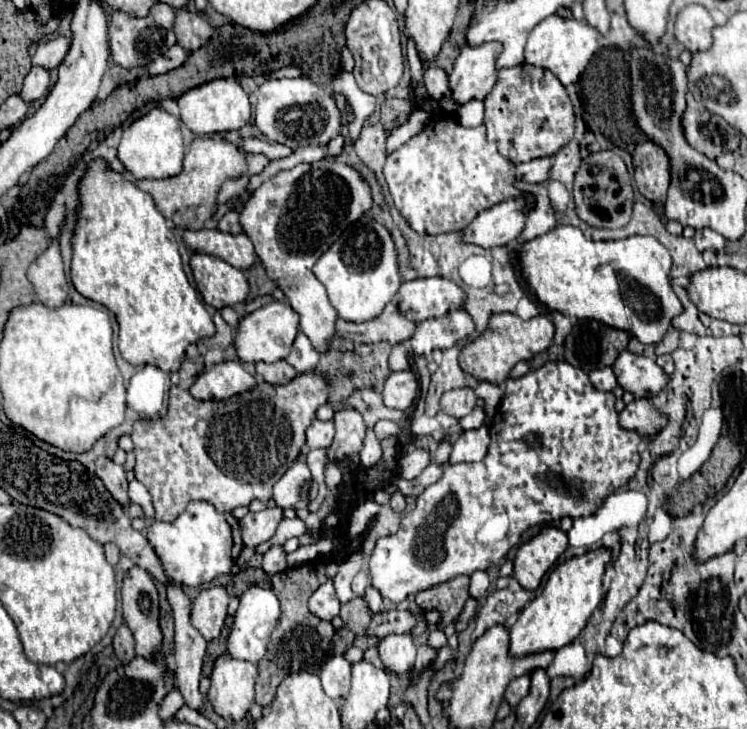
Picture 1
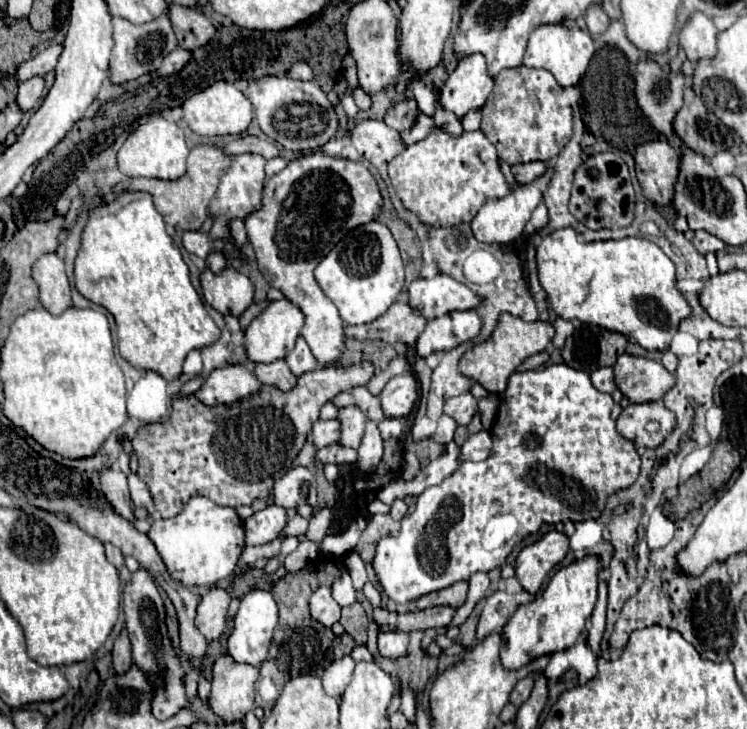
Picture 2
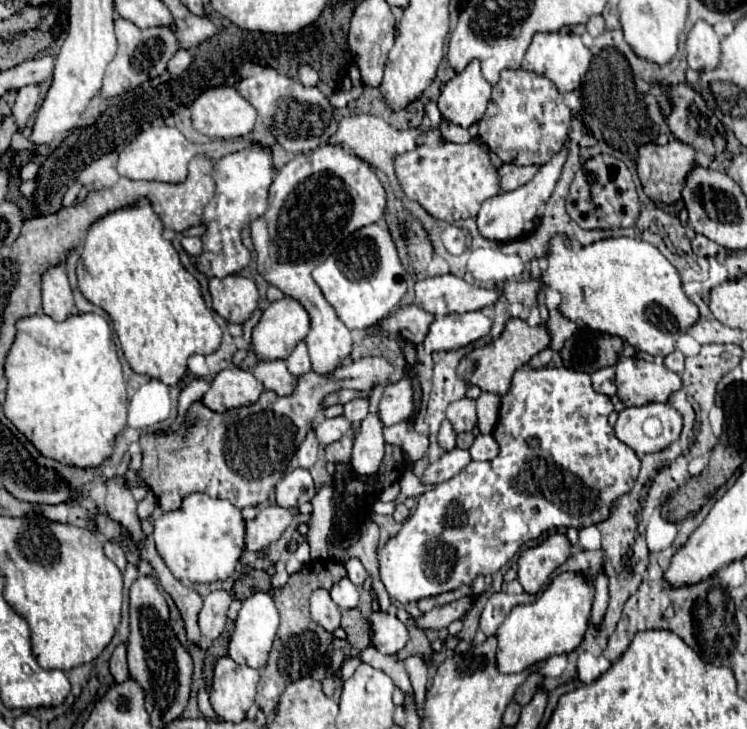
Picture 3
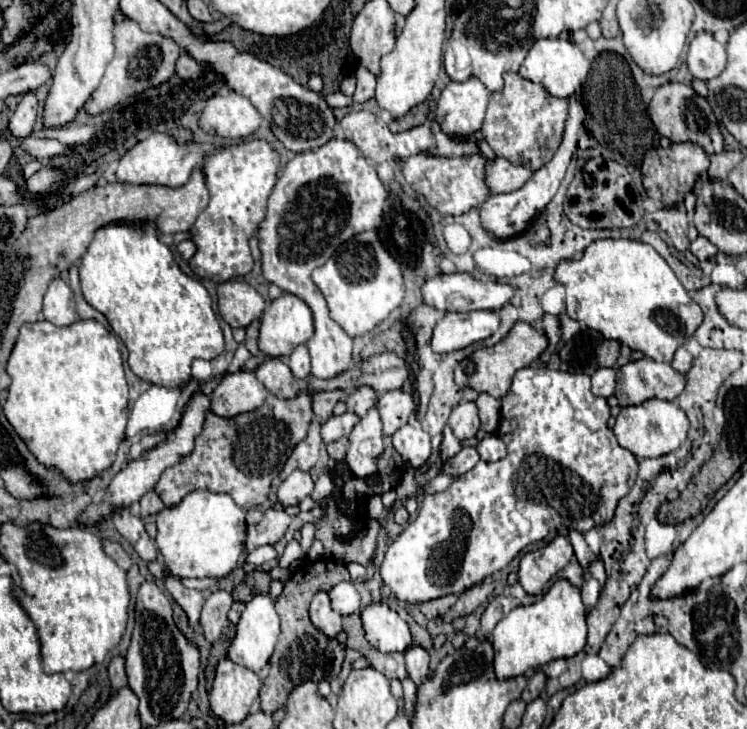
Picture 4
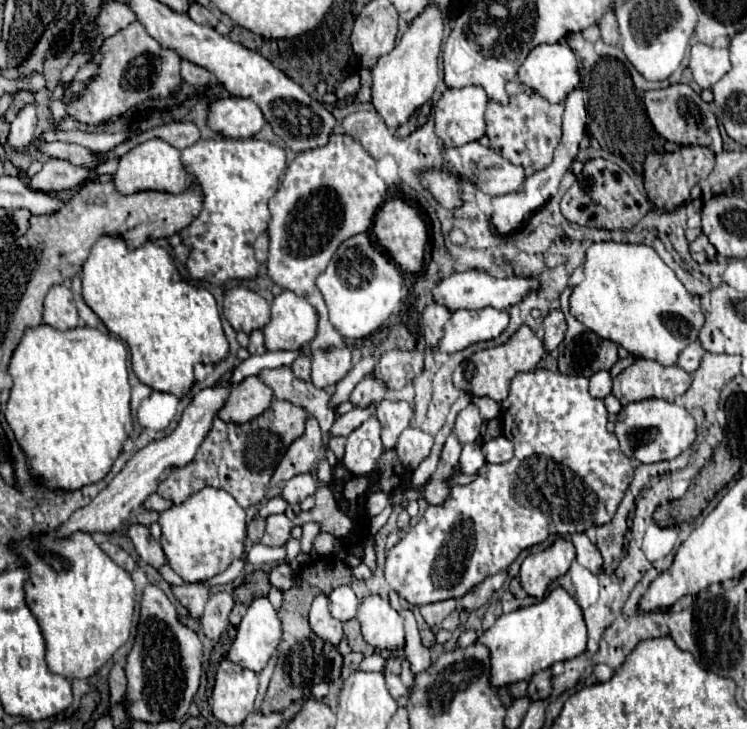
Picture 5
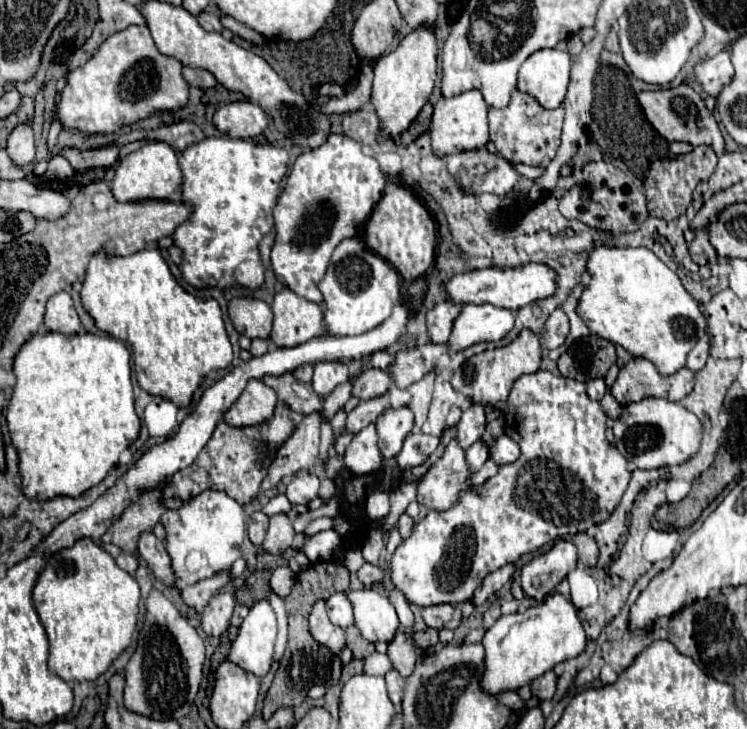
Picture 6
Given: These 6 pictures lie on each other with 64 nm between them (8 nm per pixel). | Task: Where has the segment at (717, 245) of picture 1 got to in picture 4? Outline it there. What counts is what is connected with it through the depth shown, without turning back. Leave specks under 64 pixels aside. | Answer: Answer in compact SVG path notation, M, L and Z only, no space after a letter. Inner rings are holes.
M698 236L694 242L692 242L692 254L698 258L698 260L712 260L714 256L716 256L716 246L708 240L708 238L704 238L704 236Z

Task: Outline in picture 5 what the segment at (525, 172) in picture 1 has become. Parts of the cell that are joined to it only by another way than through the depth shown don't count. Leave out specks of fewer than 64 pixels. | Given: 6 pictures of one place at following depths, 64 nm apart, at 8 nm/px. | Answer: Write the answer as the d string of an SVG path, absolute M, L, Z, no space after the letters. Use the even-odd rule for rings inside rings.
M470 142L468 146L460 146L460 148L446 149L443 147L442 154L456 174L462 176L464 180L470 180L470 184L474 184L478 190L482 190L484 194L490 194L490 196L514 192L526 176L522 166L514 166L512 162L508 162L500 154L496 154L492 148L482 146L480 142Z

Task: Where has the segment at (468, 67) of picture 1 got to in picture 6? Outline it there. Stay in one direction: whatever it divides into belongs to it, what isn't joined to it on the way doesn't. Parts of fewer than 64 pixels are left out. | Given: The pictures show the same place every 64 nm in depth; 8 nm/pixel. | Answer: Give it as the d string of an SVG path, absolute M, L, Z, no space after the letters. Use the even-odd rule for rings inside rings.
M478 90L464 92L456 98L440 98L434 106L432 126L430 126L430 138L432 138L432 150L438 158L460 154L466 150L482 150L490 142L488 132L488 108L484 104L484 98Z

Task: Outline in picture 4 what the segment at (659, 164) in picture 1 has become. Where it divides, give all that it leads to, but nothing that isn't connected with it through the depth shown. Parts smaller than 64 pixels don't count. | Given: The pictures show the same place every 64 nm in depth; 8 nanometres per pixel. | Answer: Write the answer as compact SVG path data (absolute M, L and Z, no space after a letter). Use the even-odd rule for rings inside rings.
M690 142L672 144L670 148L648 150L648 154L644 154L644 160L642 160L642 180L644 180L646 194L650 198L660 200L664 206L674 206L694 188L696 180L702 174L706 174L708 168L710 168L708 154L700 146Z

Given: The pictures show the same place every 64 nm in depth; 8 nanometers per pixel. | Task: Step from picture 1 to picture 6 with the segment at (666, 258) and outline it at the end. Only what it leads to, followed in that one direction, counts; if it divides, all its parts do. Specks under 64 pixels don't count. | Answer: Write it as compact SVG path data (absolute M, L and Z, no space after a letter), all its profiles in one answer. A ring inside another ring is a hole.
M594 248L588 258L588 272L592 276L590 284L582 292L578 302L578 314L586 322L592 334L620 344L632 356L650 360L662 376L676 374L686 366L688 352L696 346L700 336L706 336L706 318L700 304L686 292L676 272L672 272L656 254L648 248Z

